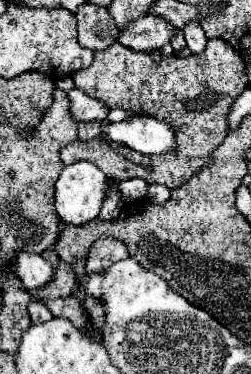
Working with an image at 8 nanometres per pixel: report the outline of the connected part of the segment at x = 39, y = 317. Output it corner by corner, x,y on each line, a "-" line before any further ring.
30,301
28,313
32,317
32,323
46,323
46,321
52,319
52,313
44,307
42,301

